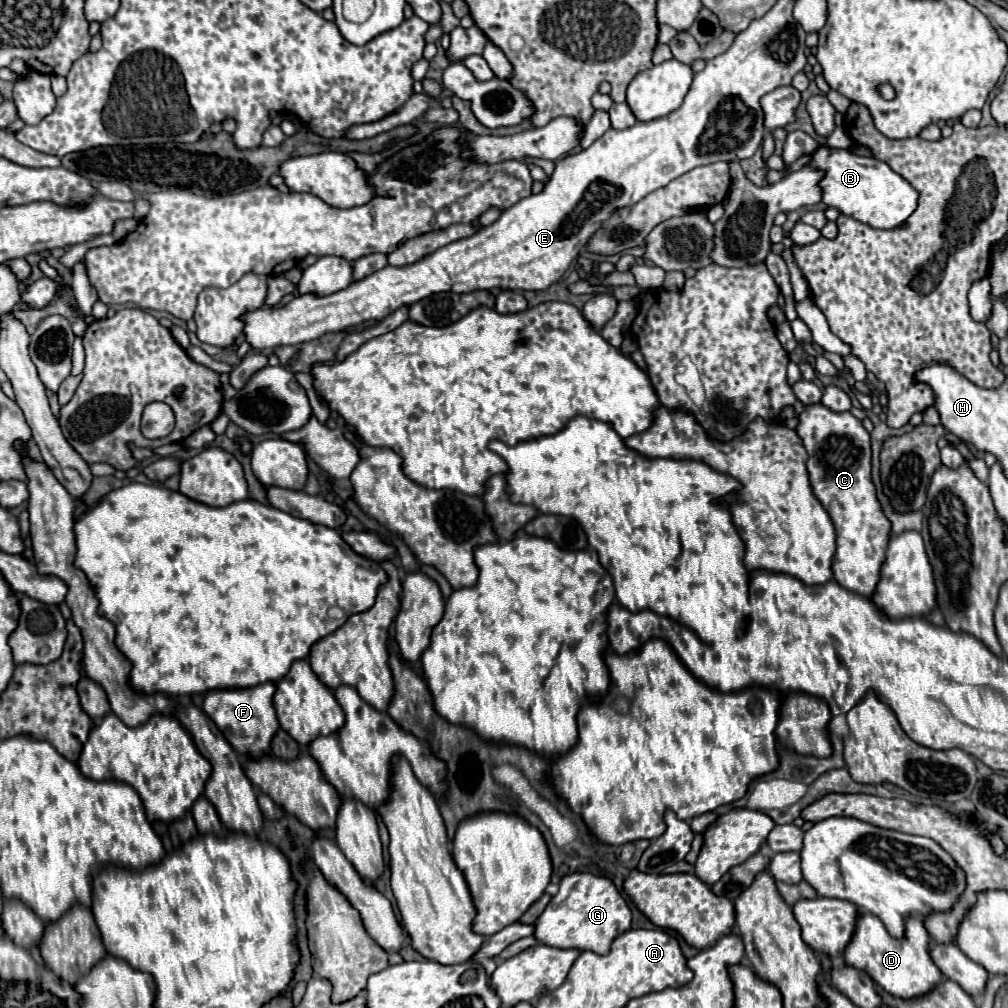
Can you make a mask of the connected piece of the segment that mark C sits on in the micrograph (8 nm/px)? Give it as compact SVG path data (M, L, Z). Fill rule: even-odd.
M795 404L795 410L799 416L797 434L809 452L807 470L813 492L829 512L837 534L837 550L831 566L833 578L851 592L871 596L879 582L879 568L885 560L891 524L881 512L875 486L871 482L869 432L851 412L839 414L823 404Z

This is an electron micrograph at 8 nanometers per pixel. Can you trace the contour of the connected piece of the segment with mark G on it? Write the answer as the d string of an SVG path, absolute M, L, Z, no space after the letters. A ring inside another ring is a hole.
M573 872L561 878L559 892L551 898L543 914L535 920L533 928L533 936L541 944L563 950L575 948L607 954L611 942L631 928L631 910L609 878L591 872Z

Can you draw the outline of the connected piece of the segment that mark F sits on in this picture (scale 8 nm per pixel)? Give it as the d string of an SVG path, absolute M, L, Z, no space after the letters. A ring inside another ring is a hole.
M265 682L259 686L239 688L239 690L209 690L203 700L203 712L215 722L217 714L217 728L223 732L227 742L243 756L259 758L271 752L271 738L279 730L279 722L273 708L273 694L275 684Z

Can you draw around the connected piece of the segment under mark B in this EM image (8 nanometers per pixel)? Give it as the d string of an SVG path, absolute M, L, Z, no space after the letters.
M819 144L809 156L811 160L807 166L815 166L815 170L825 172L823 182L819 182L823 190L823 204L837 208L845 216L873 228L897 228L917 208L919 194L913 186L877 158L863 158L849 150L829 148L827 144Z

